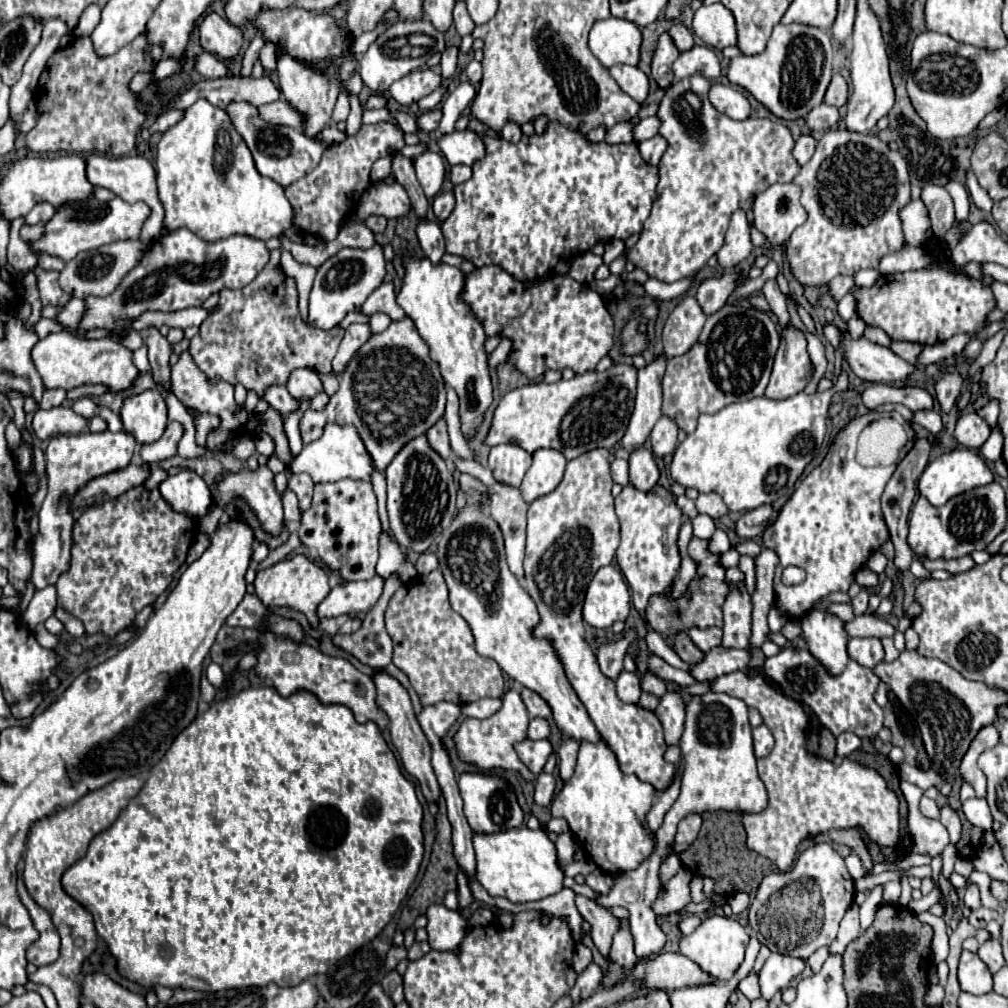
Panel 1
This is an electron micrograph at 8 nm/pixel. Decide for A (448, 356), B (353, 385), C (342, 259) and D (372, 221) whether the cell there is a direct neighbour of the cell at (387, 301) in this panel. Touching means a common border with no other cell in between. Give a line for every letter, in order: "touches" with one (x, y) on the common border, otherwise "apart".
A: touches (398, 305)
B: touches (399, 320)
C: touches (369, 294)
D: apart

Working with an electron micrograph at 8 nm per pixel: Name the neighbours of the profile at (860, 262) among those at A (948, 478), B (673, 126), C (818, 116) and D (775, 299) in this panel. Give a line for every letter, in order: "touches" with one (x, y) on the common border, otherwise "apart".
A: apart
B: touches (797, 174)
C: touches (828, 129)
D: apart

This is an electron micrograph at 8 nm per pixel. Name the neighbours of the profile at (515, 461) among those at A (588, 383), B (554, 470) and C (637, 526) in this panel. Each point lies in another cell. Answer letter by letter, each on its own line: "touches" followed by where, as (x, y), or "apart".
A: touches (515, 445)
B: touches (526, 471)
C: apart

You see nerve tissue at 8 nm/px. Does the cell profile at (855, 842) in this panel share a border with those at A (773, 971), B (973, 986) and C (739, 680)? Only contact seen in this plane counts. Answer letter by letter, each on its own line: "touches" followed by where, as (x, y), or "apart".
A: apart
B: apart
C: touches (836, 828)

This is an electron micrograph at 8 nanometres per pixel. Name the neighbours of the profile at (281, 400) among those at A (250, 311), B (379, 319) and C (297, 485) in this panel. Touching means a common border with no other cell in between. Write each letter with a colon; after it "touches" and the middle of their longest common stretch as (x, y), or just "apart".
A: touches (270, 385)
B: apart
C: apart

